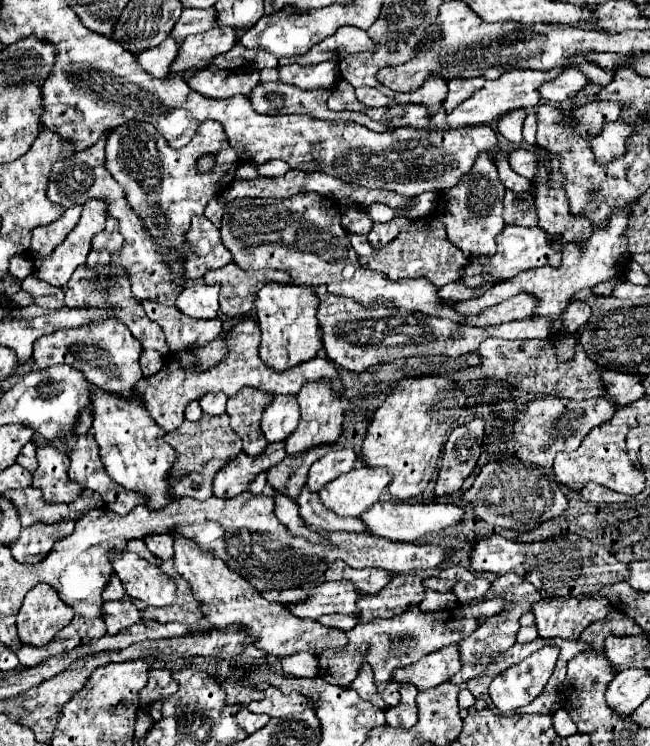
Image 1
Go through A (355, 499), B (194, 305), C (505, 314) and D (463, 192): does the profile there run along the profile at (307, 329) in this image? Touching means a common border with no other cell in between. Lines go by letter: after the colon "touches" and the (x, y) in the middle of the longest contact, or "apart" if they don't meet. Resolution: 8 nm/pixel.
A: apart
B: apart
C: touches (303, 285)
D: apart

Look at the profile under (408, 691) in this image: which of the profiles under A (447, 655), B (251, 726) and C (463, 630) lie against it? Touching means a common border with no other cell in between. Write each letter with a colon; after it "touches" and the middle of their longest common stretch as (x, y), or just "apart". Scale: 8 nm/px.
A: touches (412, 684)
B: apart
C: touches (399, 698)

